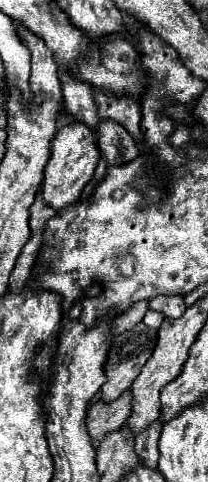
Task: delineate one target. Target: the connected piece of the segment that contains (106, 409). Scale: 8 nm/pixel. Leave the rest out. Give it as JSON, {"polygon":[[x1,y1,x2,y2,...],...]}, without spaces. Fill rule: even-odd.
{"polygon":[[127,390,113,402,97,400,89,408,87,428,91,430,91,438,93,438,95,446,97,446,99,438,103,438,103,434,107,434,107,430,115,430,115,426,123,426,123,422,127,422,127,418,131,416,131,396,133,396,133,392]]}

